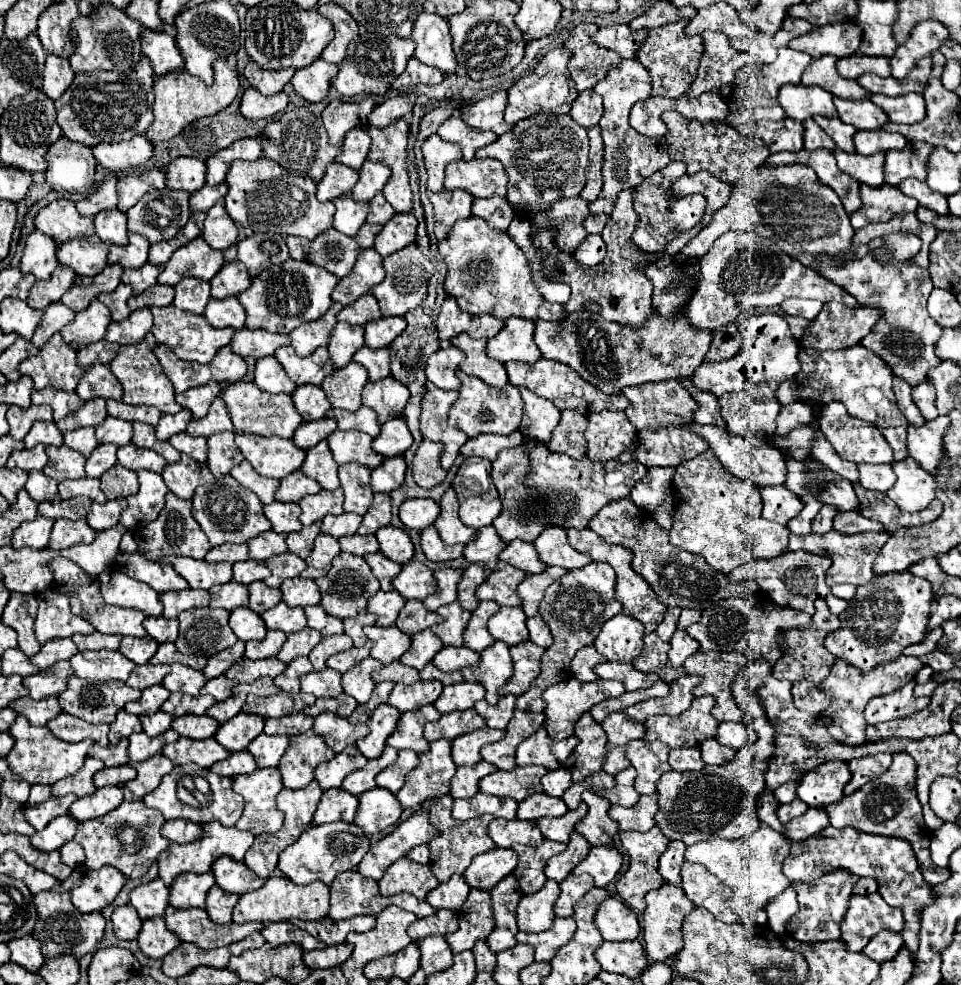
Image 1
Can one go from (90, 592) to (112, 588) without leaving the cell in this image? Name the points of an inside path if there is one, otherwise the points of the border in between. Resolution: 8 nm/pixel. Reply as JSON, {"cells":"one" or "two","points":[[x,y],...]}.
{"cells":"two","points":[[98,578],[100,591],[106,603],[118,607],[138,609],[138,611],[141,611],[142,613],[144,613],[144,615],[147,616]]}

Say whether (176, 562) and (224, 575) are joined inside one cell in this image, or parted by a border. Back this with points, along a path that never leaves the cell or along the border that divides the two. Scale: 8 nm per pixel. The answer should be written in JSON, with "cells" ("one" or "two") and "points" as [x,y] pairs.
{"cells":"one","points":[[220,577]]}

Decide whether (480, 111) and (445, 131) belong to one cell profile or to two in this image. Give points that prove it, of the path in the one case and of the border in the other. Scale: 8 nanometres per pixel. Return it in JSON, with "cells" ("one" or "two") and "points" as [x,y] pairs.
{"cells":"two","points":[[459,114],[462,121],[470,125],[470,127],[474,127],[475,130],[491,131],[498,136]]}

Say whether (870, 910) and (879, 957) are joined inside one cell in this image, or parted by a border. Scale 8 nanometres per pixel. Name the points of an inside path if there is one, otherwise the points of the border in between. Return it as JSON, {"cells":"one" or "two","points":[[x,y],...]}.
{"cells":"two","points":[[862,952],[862,949],[866,947],[870,939],[880,931],[888,930],[894,933],[901,933]]}

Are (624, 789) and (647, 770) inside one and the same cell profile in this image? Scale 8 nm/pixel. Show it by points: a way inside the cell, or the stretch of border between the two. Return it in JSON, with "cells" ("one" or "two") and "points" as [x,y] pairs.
{"cells":"two","points":[[630,766],[634,767],[634,769],[636,770],[637,775],[635,778],[634,787],[641,796]]}

